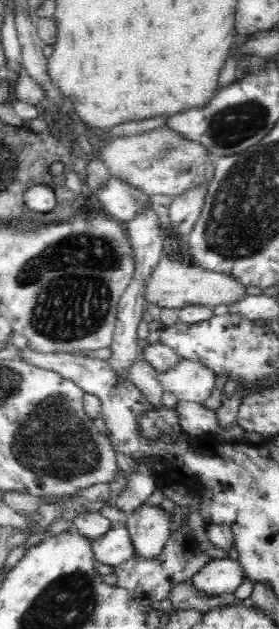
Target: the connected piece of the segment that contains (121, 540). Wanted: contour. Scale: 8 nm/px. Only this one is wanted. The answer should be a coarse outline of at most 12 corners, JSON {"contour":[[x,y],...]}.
{"contour":[[124,523],[91,541],[94,558],[116,566],[135,549]]}

